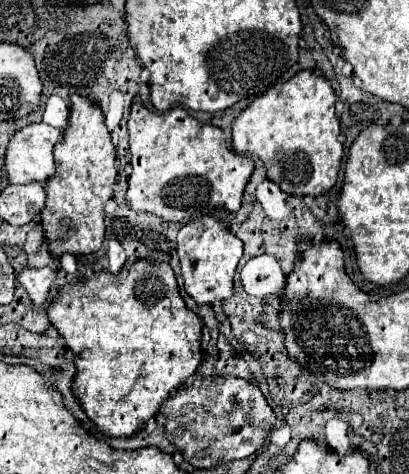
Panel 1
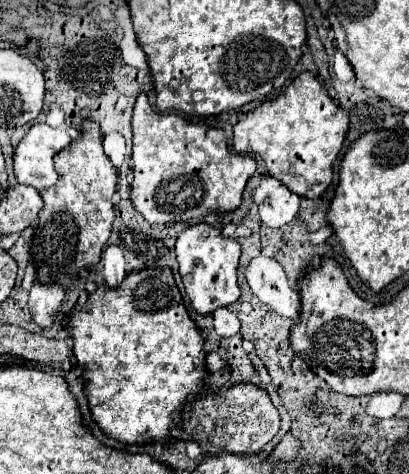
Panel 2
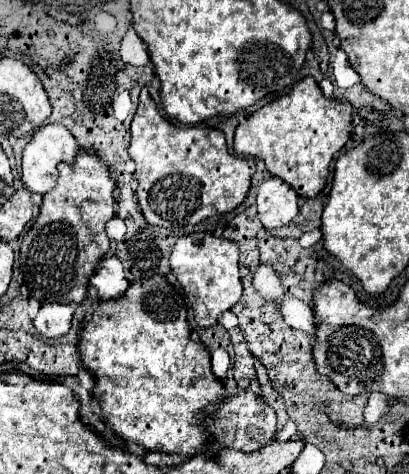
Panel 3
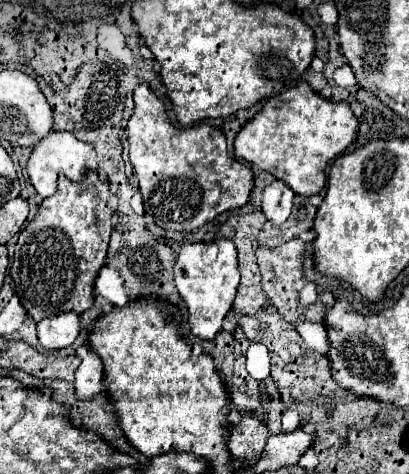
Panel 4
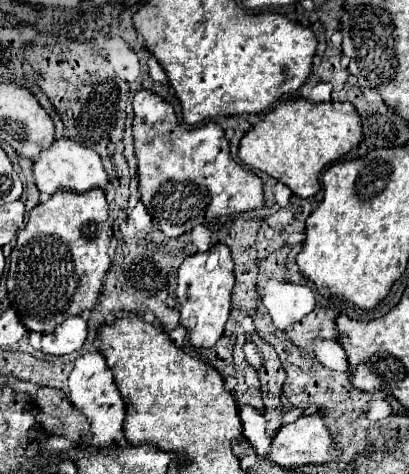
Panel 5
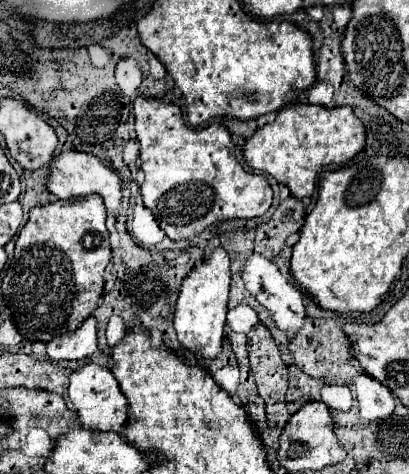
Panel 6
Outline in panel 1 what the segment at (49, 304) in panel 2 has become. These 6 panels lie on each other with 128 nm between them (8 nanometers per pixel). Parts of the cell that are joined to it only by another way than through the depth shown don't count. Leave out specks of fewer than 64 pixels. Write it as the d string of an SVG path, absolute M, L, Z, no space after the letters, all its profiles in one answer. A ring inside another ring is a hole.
M24 268L18 274L18 282L26 288L34 306L42 306L46 302L54 278L56 272L50 268Z

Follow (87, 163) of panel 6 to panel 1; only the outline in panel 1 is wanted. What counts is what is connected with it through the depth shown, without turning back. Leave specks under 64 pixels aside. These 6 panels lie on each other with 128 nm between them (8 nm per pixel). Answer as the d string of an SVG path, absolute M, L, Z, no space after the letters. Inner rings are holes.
M38 122L38 124L28 124L22 130L14 132L8 146L6 146L6 156L4 156L4 168L10 184L26 184L26 182L40 182L44 184L52 174L54 174L54 154L52 148L56 142L62 140L62 132Z

